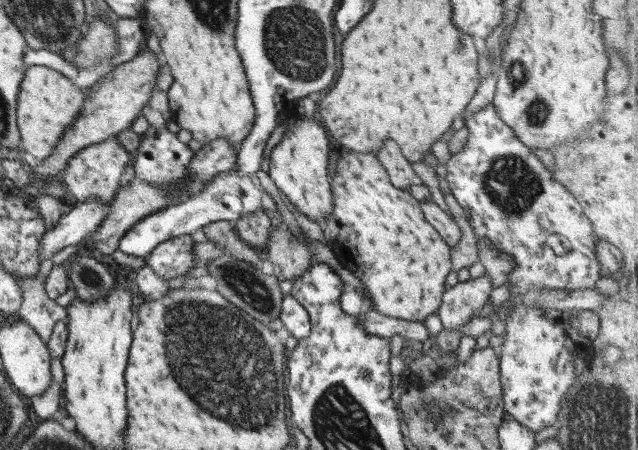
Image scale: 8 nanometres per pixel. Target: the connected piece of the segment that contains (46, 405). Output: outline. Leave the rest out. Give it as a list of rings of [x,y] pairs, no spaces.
[[[60,357],[50,358],[51,385],[41,395],[29,397],[29,408],[41,420],[58,417],[58,395],[63,381]]]

